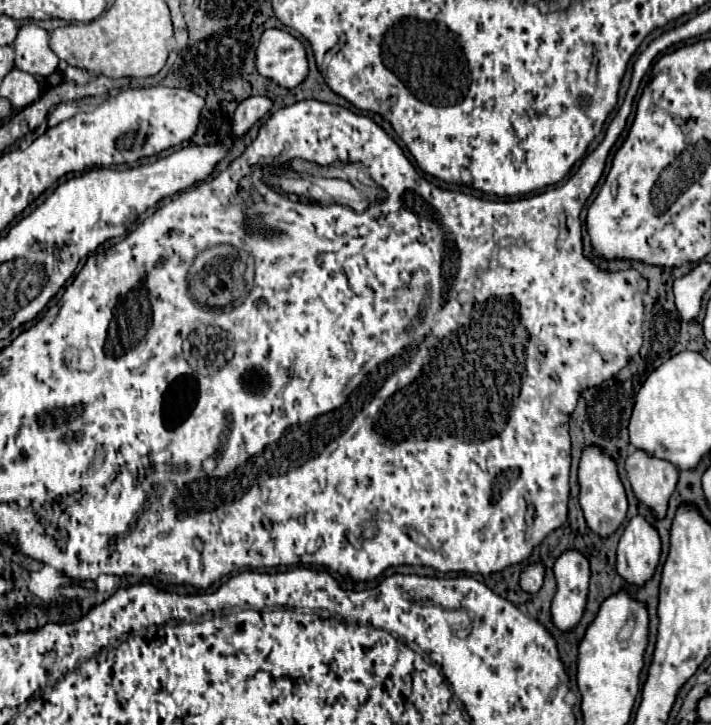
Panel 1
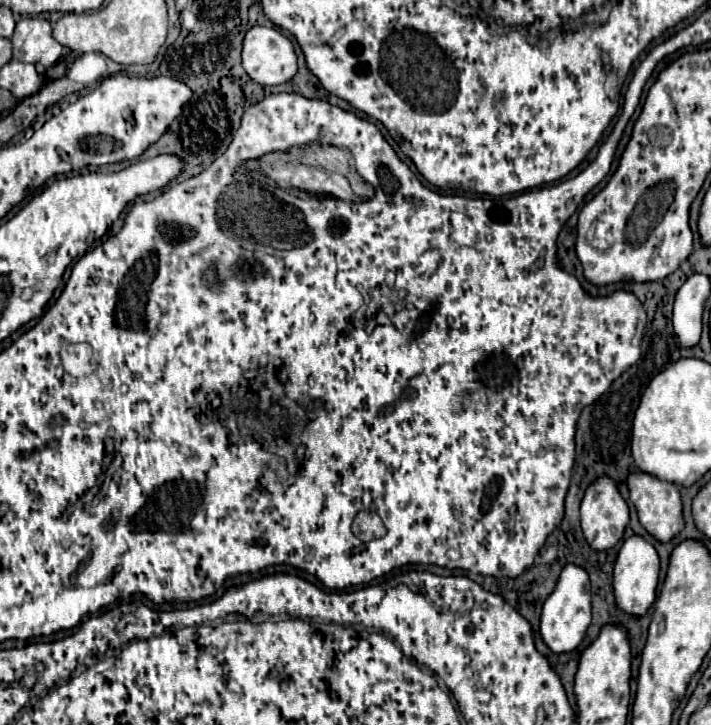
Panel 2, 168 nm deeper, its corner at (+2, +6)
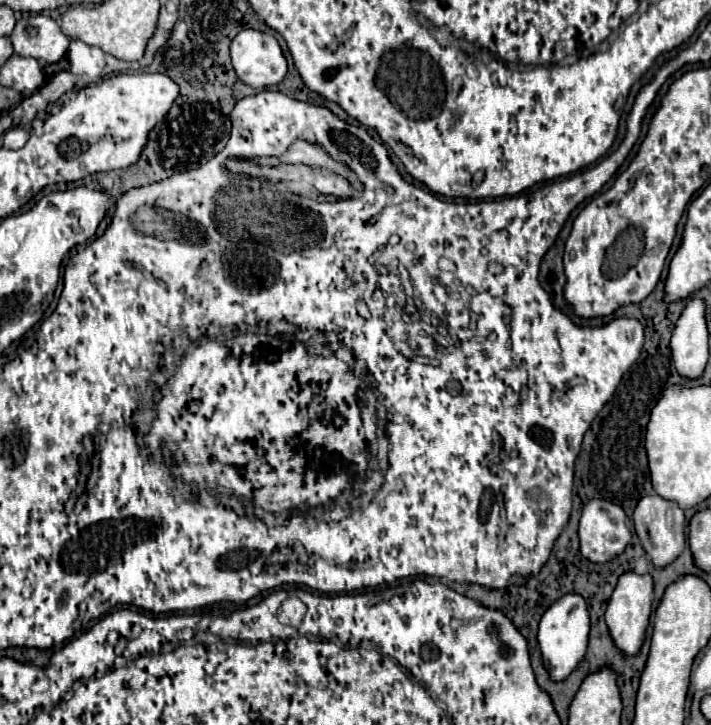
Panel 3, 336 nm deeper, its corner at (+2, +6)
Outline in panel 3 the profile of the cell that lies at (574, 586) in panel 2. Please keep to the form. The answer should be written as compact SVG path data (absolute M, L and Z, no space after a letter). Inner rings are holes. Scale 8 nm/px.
M567 593L559 597L543 613L539 621L539 647L543 653L545 667L553 681L563 681L583 659L587 651L587 635L589 635L589 609L587 601L579 593Z

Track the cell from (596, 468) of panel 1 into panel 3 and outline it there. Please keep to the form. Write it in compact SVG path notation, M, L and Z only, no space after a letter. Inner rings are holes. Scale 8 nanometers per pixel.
M591 499L581 511L579 539L583 557L593 563L611 561L615 555L623 553L631 541L623 507L607 499Z

